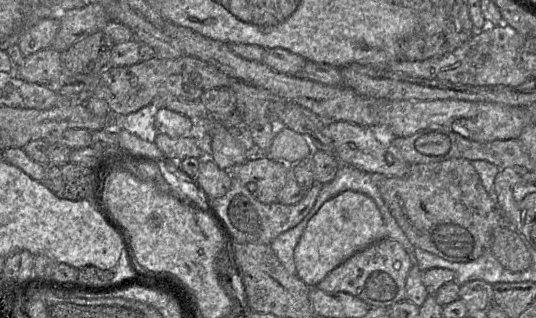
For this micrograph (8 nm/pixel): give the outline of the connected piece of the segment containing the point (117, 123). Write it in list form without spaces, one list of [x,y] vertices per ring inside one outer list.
[[[154,100],[149,105],[138,111],[127,115],[115,115],[113,116],[113,123],[107,125],[102,130],[111,133],[118,133],[121,130],[127,130],[143,140],[154,142],[159,133],[155,127],[154,119],[157,111],[161,107],[162,100]]]

